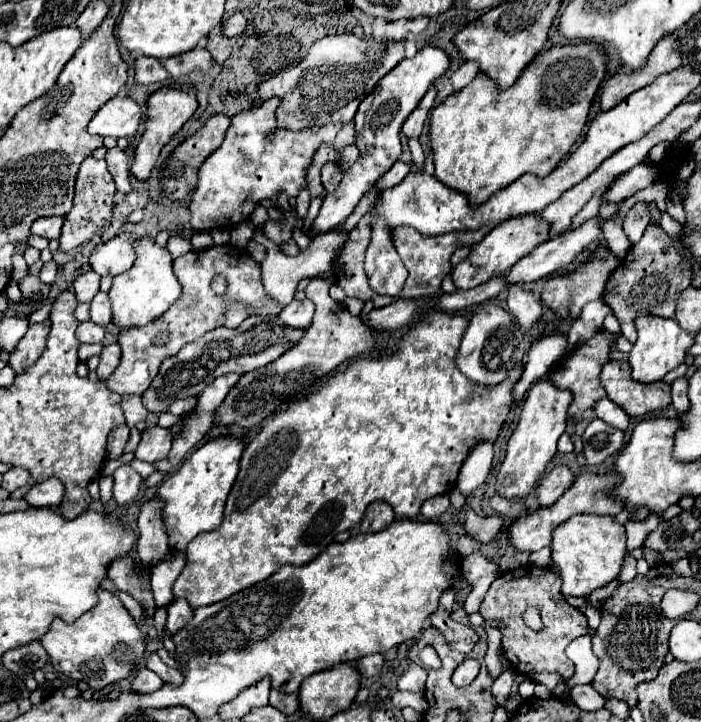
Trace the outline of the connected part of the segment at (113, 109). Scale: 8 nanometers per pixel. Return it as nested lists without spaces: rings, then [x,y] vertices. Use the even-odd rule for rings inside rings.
[[[114,96],[104,106],[98,108],[98,112],[88,124],[88,132],[98,134],[98,136],[132,138],[138,132],[140,120],[142,120],[142,108],[136,100],[128,96],[124,98]]]

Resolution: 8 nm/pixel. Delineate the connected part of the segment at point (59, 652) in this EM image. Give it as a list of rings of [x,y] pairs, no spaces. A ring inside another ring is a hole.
[[[98,588],[96,596],[100,602],[72,624],[64,622],[62,618],[54,618],[50,630],[40,642],[58,672],[66,674],[70,680],[88,682],[92,690],[102,690],[128,678],[136,664],[144,660],[144,640],[134,624],[134,618],[112,592]]]

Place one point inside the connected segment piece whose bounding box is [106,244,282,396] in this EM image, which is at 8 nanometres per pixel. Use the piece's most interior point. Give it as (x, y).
(197, 310)

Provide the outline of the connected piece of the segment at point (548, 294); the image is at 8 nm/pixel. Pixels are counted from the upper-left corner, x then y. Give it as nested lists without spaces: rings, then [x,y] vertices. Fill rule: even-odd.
[[[598,248],[594,258],[580,266],[578,270],[574,272],[568,272],[564,276],[556,276],[556,278],[550,278],[542,290],[542,302],[544,306],[548,306],[554,314],[558,314],[560,318],[570,318],[570,320],[576,320],[584,308],[584,304],[592,302],[592,300],[600,300],[604,296],[604,288],[606,288],[606,282],[610,278],[610,274],[616,270],[618,266],[618,258],[606,250],[606,248]]]

